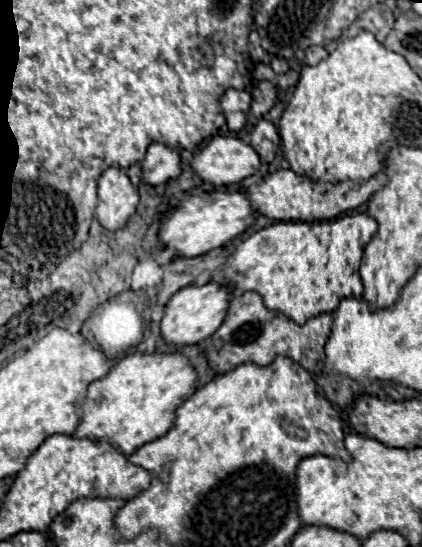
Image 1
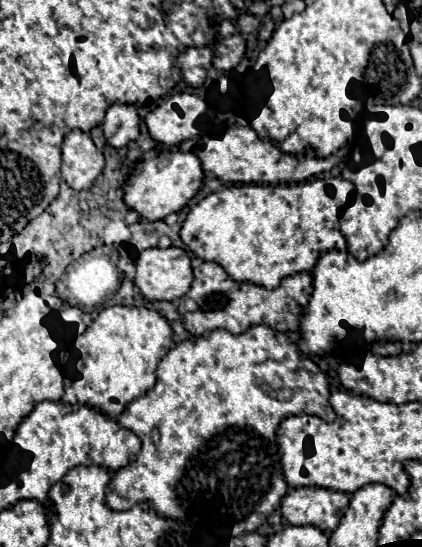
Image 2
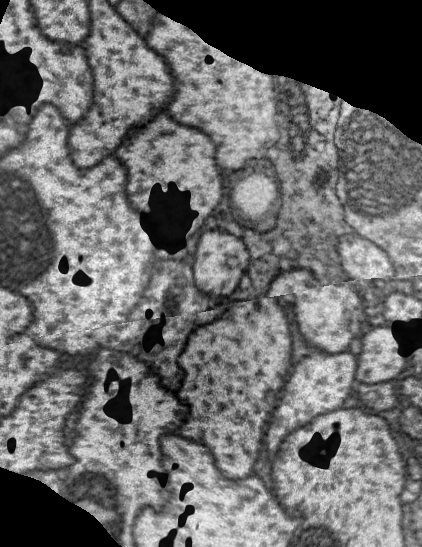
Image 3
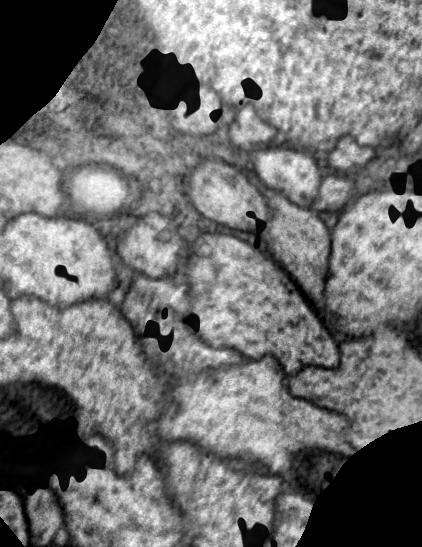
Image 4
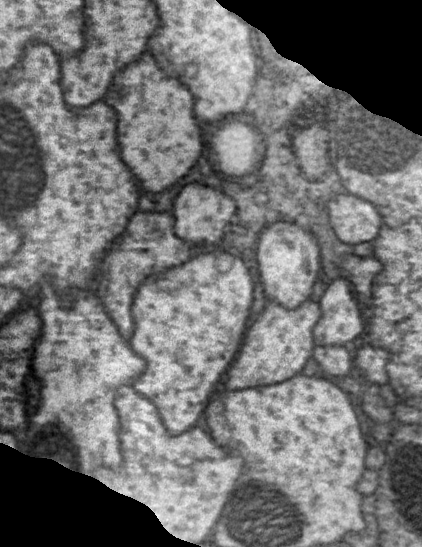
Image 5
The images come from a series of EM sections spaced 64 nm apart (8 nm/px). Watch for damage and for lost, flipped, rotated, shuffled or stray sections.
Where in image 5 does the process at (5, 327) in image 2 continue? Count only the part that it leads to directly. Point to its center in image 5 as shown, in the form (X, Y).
(208, 47)

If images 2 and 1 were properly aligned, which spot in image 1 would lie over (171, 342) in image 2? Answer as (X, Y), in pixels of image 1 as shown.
(191, 389)

